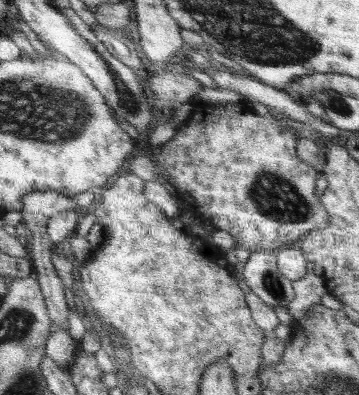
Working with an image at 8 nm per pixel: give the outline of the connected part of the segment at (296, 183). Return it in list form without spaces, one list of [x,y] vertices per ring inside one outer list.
[[[196,100],[190,118],[176,135],[161,145],[156,161],[168,175],[184,205],[183,211],[192,212],[199,224],[210,224],[214,230],[229,233],[236,241],[236,248],[250,253],[263,250],[277,251],[290,247],[294,241],[310,231],[328,226],[328,213],[316,195],[316,180],[321,170],[299,157],[295,128],[280,124],[259,115],[249,106],[238,102],[204,102]]]

